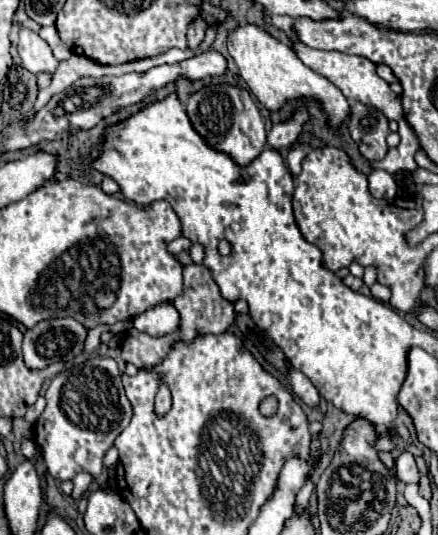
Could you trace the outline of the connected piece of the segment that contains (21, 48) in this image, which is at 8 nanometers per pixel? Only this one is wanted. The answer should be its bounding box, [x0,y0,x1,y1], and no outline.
[18,28,58,74]

